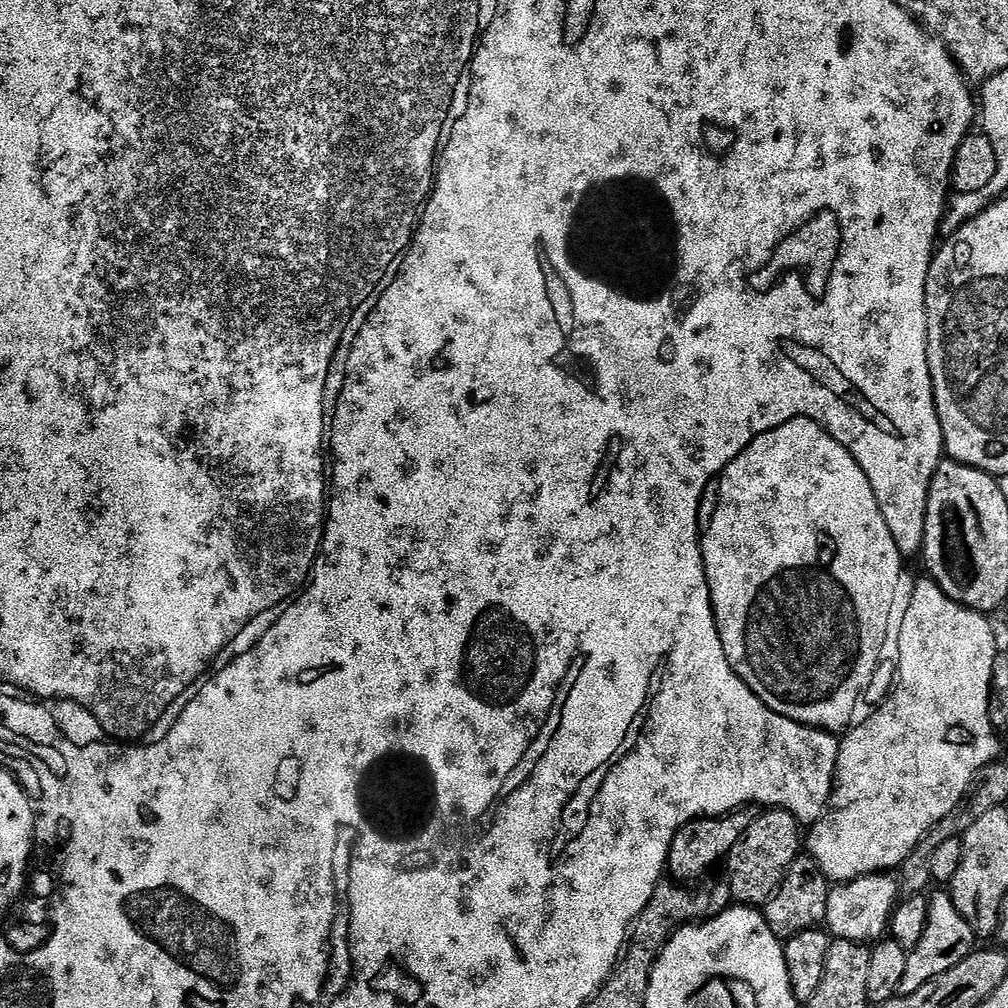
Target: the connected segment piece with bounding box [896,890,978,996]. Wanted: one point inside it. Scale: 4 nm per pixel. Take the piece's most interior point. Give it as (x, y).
(949, 938)

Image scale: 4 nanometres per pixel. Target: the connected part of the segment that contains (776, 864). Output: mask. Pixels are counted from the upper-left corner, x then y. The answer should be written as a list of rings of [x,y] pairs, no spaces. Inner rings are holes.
[[[770,808],[761,811],[761,813],[761,816],[757,815],[752,819],[750,826],[746,826],[746,834],[742,834],[738,838],[738,842],[734,842],[730,854],[726,857],[726,865],[728,864],[729,870],[732,871],[726,876],[730,886],[730,894],[733,901],[740,906],[767,904],[768,899],[780,889],[780,883],[784,881],[786,870],[790,870],[790,866],[802,852],[802,826],[796,821],[794,814],[781,808]]]

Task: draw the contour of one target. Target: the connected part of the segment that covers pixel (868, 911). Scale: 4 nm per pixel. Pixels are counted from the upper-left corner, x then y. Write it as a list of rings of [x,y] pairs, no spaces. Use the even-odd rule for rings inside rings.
[[[888,872],[872,873],[839,883],[828,893],[825,927],[835,939],[863,943],[869,937],[872,942],[877,941],[885,935],[899,898],[899,881]]]

